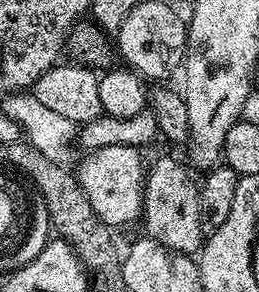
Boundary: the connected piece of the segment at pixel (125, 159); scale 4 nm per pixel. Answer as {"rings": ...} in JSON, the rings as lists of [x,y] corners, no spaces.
{"rings":[[[100,147],[93,150],[82,161],[82,166],[76,169],[76,178],[78,185],[86,193],[91,203],[91,207],[97,213],[99,220],[106,227],[115,227],[114,225],[126,225],[129,221],[137,222],[142,212],[142,193],[144,186],[144,161],[142,165],[143,154],[132,147]]]}

